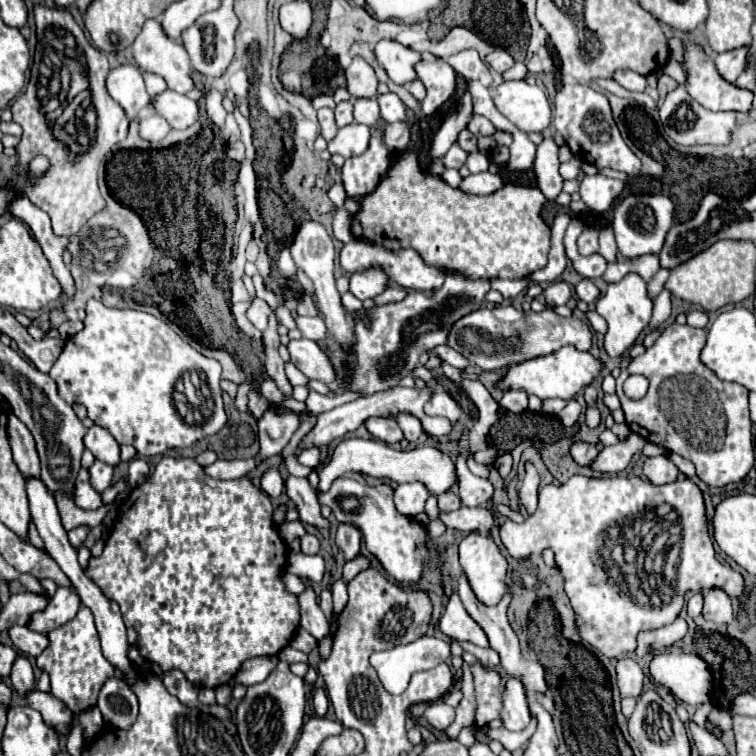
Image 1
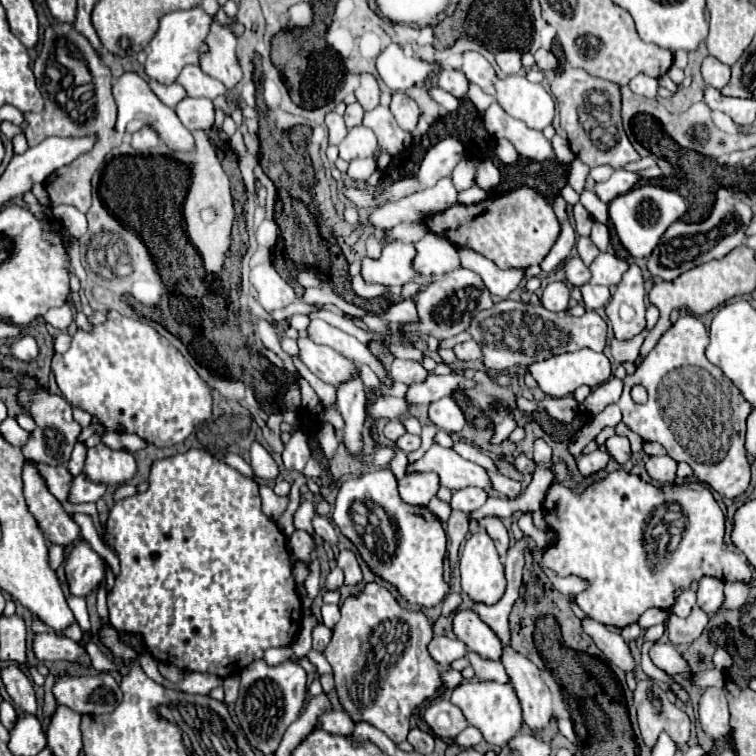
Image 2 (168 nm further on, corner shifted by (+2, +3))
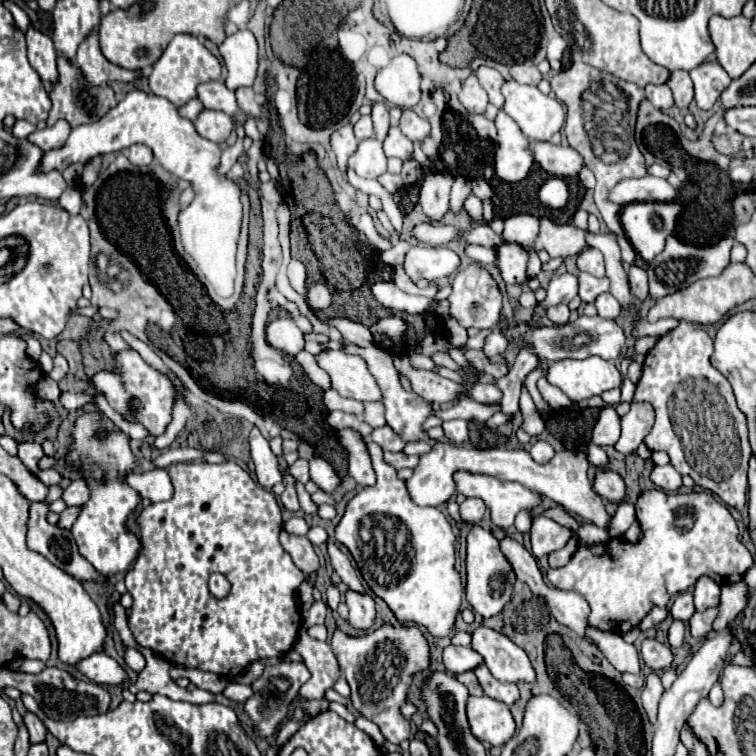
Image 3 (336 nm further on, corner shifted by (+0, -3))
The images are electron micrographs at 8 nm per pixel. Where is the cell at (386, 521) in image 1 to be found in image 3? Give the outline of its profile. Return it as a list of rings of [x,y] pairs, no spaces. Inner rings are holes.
[[[368,442],[368,452],[372,456],[378,482],[372,488],[362,488],[348,502],[344,516],[336,526],[336,540],[350,550],[366,584],[372,588],[372,592],[378,598],[382,598],[388,604],[388,608],[394,612],[400,624],[406,624],[406,626],[416,624],[426,628],[426,632],[434,638],[446,638],[452,634],[456,616],[460,614],[462,592],[464,592],[460,574],[454,568],[456,536],[452,532],[452,526],[438,508],[432,508],[432,506],[420,508],[410,500],[406,482],[402,482],[396,476],[396,468],[392,468],[382,460],[382,448],[376,442]]]

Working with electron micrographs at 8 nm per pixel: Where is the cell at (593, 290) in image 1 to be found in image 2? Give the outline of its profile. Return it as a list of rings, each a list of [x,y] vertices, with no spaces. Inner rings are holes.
[[[582,284],[580,286],[580,292],[582,292],[582,298],[584,298],[586,308],[592,308],[592,310],[598,310],[598,308],[606,306],[606,302],[610,300],[610,290],[606,286]]]

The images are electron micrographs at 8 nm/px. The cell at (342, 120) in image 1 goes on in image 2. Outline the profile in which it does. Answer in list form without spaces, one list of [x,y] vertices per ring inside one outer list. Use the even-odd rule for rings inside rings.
[[[354,102],[354,104],[348,104],[348,106],[346,106],[346,112],[344,112],[344,122],[346,122],[346,126],[348,126],[348,128],[352,128],[352,126],[362,124],[362,116],[364,116],[362,106],[360,106],[358,102]]]

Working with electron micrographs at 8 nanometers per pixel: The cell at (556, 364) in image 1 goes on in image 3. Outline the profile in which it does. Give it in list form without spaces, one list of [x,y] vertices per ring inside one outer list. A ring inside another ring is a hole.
[[[588,356],[584,360],[558,360],[558,362],[554,362],[548,370],[548,382],[558,386],[570,400],[580,402],[580,400],[586,400],[590,396],[600,396],[606,390],[620,388],[622,376],[612,362],[602,360],[600,356]]]

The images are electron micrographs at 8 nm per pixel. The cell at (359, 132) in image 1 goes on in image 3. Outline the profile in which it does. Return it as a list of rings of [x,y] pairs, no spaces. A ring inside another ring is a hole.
[[[376,138],[362,140],[358,152],[348,160],[348,166],[362,178],[376,180],[386,172],[386,156],[382,150],[382,142]]]

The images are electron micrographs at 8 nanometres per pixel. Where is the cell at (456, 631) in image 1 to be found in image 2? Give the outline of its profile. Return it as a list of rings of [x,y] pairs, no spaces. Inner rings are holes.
[[[456,610],[452,614],[452,628],[458,640],[462,640],[468,650],[478,652],[484,658],[500,660],[502,644],[496,634],[478,618],[472,610]]]

